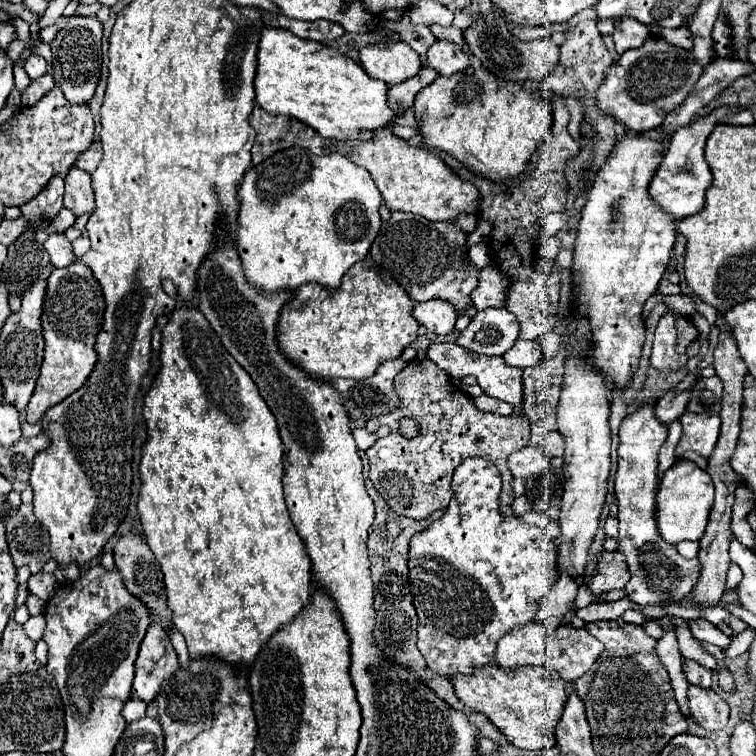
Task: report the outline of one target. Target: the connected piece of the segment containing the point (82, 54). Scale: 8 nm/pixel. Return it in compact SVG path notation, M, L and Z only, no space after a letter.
M72 16L68 18L68 24L50 42L54 60L48 72L54 76L56 86L62 88L68 102L88 104L88 100L94 96L94 90L100 82L100 68L102 68L100 40L102 40L102 22L96 16Z

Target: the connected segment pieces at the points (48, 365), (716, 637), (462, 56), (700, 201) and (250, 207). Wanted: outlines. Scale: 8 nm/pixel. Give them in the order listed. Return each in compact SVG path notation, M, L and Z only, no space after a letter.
M70 264L66 268L54 268L46 280L46 298L42 310L42 330L44 330L44 362L40 368L40 378L36 390L26 406L28 424L40 422L40 418L62 402L66 396L76 392L92 372L96 364L94 340L102 328L104 298L98 280L84 264Z
M692 620L690 624L690 630L692 630L692 636L698 638L698 640L704 640L704 642L710 642L714 646L720 646L720 648L728 648L730 646L730 636L724 634L722 630L718 630L714 624L710 624L708 620Z
M436 40L434 46L428 50L426 64L430 64L430 68L438 76L452 76L454 72L468 68L470 60L468 60L468 54L462 52L456 44Z
M722 106L718 110L714 110L710 116L704 118L696 118L688 128L680 128L674 132L672 140L670 140L670 148L664 154L652 182L648 188L648 194L652 198L652 202L656 206L660 206L662 210L666 210L668 214L672 214L676 220L690 216L690 214L698 214L704 210L706 204L706 188L712 182L712 174L710 168L704 160L704 144L708 140L708 136L712 134L712 130L716 128L716 124L732 124L732 126L748 126L754 124L752 112L738 106Z
M286 148L270 156L258 166L252 166L238 190L238 254L244 274L254 288L264 292L294 292L296 288L316 282L326 290L336 290L342 276L360 260L366 258L370 244L380 230L380 192L366 168L356 166L342 154L316 156L304 148Z

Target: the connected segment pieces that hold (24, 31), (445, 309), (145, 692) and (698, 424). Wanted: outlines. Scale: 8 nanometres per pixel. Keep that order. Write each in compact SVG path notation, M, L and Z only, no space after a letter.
M10 18L10 20L12 20L12 24L14 24L14 28L16 28L16 36L18 36L18 38L22 38L22 42L24 42L24 44L30 44L32 36L30 36L28 24L26 24L22 18Z
M430 300L422 304L414 304L412 316L418 320L418 324L426 326L434 334L450 334L456 324L456 310L450 306L450 302L442 300Z
M158 624L148 626L134 666L136 674L132 698L152 702L160 690L162 680L172 676L178 668L178 658L172 648L172 642Z
M688 414L680 416L682 438L678 442L676 454L698 452L704 458L710 458L720 436L720 416L718 414Z

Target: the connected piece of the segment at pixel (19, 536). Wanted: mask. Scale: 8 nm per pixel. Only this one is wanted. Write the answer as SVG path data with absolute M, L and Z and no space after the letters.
M22 504L12 516L2 518L2 522L6 526L6 540L16 568L28 566L32 574L38 574L50 560L50 536L36 520L32 506Z

